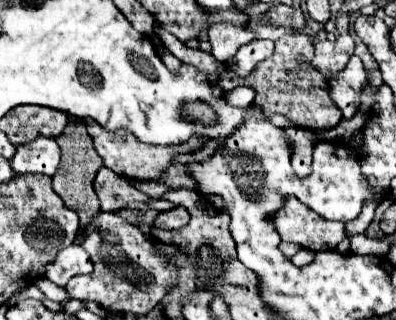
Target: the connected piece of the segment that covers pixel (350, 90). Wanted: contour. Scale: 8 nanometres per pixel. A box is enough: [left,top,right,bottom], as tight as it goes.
[325,55,367,119]

